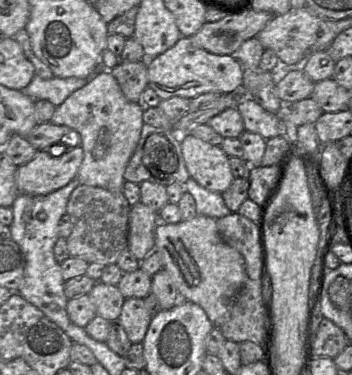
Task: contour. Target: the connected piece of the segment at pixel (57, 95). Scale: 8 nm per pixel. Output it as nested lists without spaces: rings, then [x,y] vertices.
[[[95,70],[87,78],[60,78],[54,76],[51,79],[43,79],[35,75],[24,92],[35,101],[48,100],[57,107],[74,91],[90,82],[96,76],[94,73]]]

